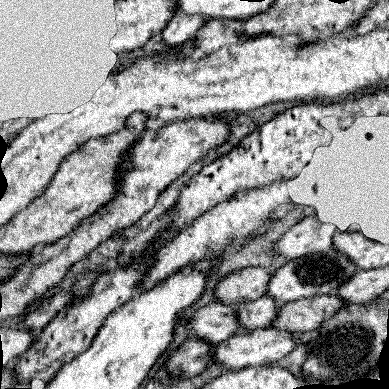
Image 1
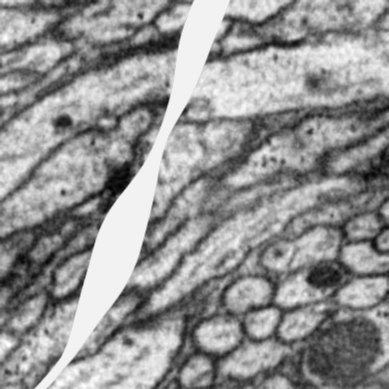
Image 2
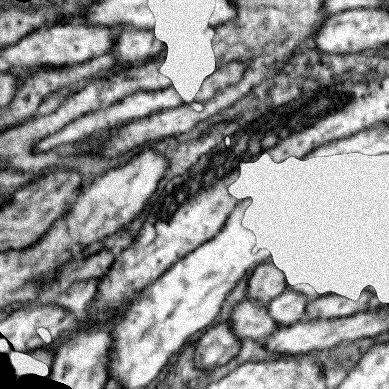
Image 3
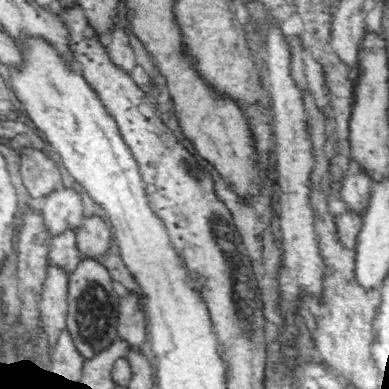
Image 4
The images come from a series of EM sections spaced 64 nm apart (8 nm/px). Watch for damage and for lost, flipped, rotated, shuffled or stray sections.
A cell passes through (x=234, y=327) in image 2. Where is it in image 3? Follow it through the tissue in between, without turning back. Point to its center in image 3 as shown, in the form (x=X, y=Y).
(x=251, y=320)

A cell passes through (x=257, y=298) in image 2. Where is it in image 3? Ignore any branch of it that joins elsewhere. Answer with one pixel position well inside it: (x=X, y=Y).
(x=269, y=280)

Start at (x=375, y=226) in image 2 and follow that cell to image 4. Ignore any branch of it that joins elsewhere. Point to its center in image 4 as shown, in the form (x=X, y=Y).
(x=141, y=382)

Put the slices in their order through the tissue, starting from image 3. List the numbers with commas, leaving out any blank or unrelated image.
3, 4, 1, 2

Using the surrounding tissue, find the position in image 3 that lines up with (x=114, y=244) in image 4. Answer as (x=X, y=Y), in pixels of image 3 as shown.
(x=261, y=262)

